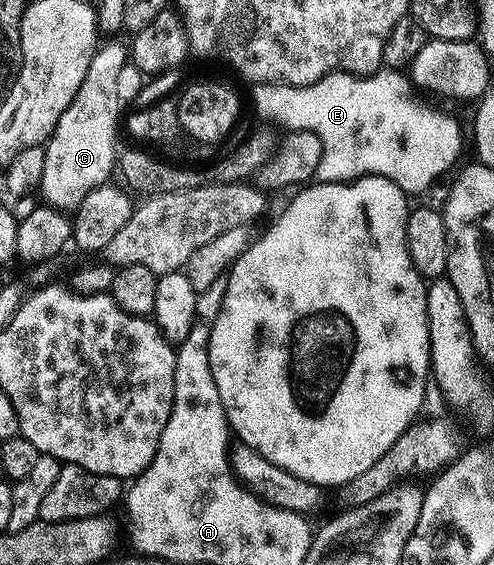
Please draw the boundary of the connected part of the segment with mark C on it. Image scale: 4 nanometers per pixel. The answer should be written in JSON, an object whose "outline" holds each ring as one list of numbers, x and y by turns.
{"outline":[[125,44,105,45,95,49,92,63,88,63,88,75,84,75,84,83,80,83,80,91,76,91,76,99,72,99,68,111,60,115,60,123,56,123,54,133,44,146,46,154,40,193,46,196,45,204,55,209,73,210,82,202,84,195,88,195,88,191,107,184,116,169,114,136,117,135,118,129,120,133,120,117,118,121,120,102,116,95,116,75,120,75,120,67,128,64,128,49]]}

